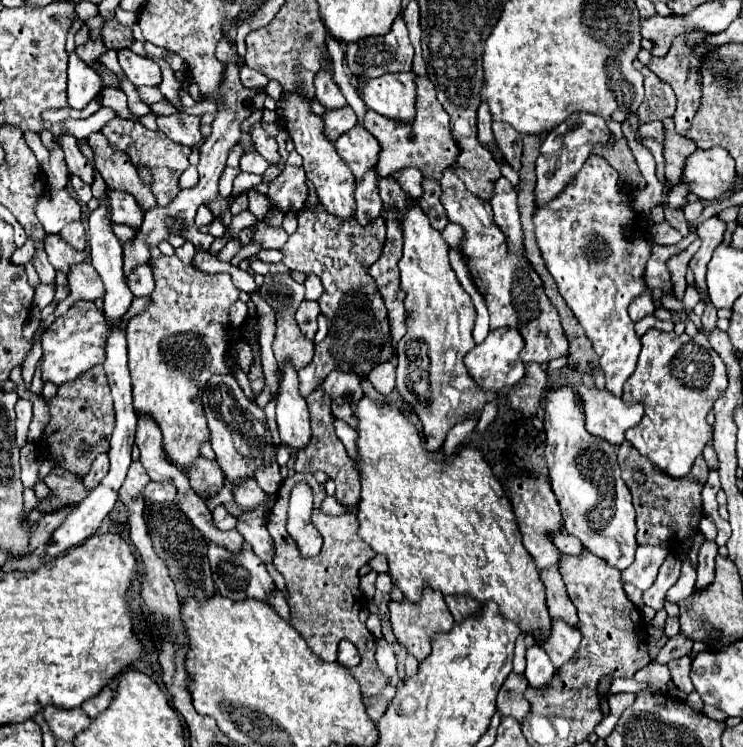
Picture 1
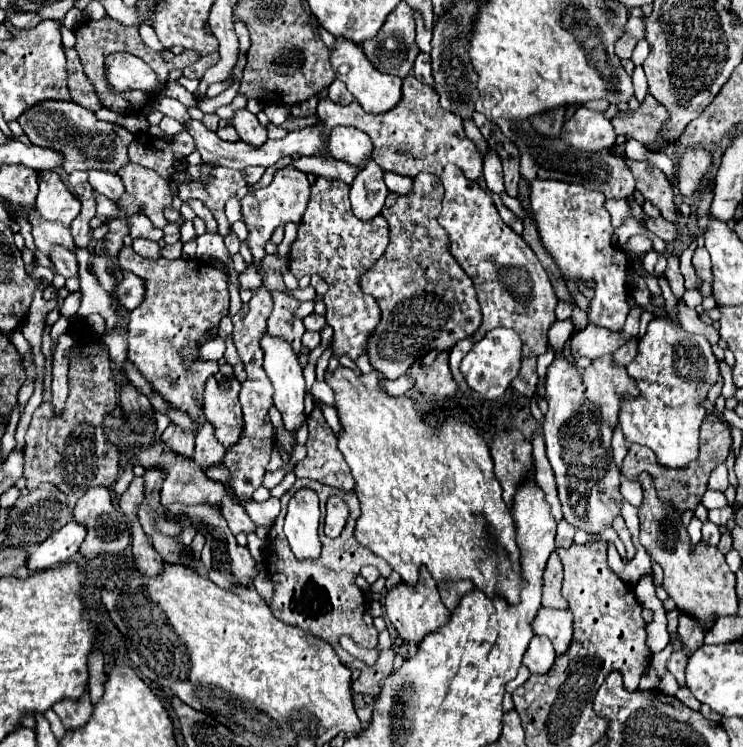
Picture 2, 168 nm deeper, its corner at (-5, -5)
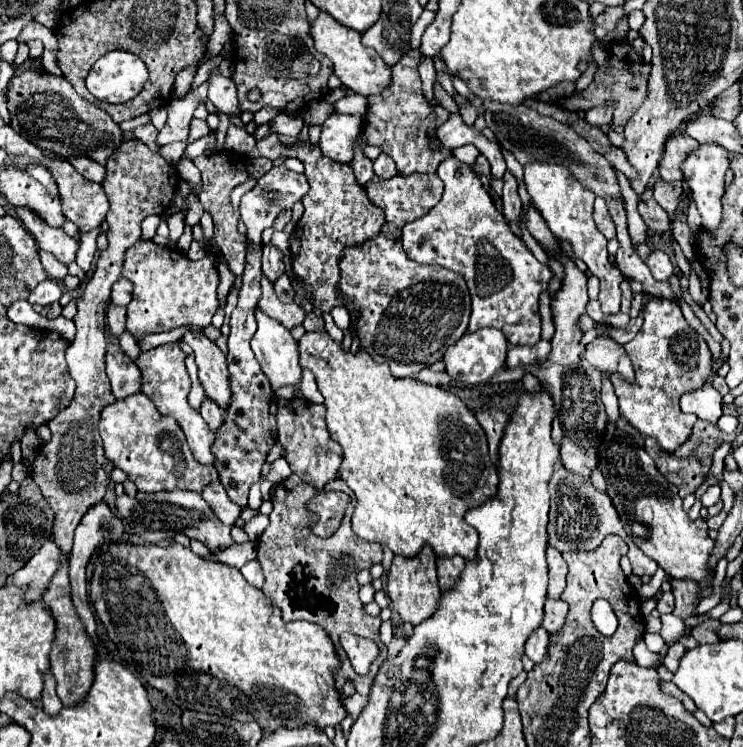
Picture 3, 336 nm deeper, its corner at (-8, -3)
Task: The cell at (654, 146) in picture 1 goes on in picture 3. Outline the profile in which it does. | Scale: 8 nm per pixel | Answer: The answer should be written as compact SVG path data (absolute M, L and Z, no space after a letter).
M482 103L484 105L484 117L486 117L486 127L492 129L492 133L498 137L500 145L504 149L508 149L510 153L514 153L514 157L524 165L530 161L544 161L544 163L556 163L556 165L564 165L572 171L572 175L584 183L594 195L602 197L608 205L610 217L616 225L616 239L620 243L620 249L616 253L616 261L618 267L622 271L624 277L632 277L636 281L640 281L644 285L644 293L652 295L652 297L664 297L664 299L674 299L672 289L666 281L654 281L646 263L636 255L634 247L632 247L632 239L628 235L628 227L626 227L626 209L624 203L620 199L620 187L616 183L616 175L612 171L612 165L600 155L596 153L584 137L580 137L570 125L564 125L552 117L544 117L538 111L530 109L530 107L508 107L508 105L498 105L498 103Z

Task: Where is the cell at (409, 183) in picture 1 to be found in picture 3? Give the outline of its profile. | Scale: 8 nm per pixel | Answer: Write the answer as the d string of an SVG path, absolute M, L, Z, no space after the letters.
M384 153L378 155L378 159L374 161L374 173L378 177L384 177L384 179L394 177L394 173L398 173L394 159L388 159L388 155L384 155Z

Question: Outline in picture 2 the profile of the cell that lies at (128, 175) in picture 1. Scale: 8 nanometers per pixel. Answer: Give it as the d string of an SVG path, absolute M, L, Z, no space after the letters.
M45 101L31 109L27 109L19 123L25 131L25 135L31 139L33 145L39 147L51 147L65 155L63 169L67 173L73 171L107 171L117 173L117 169L123 169L125 163L129 163L127 157L127 145L133 139L133 133L125 131L123 127L117 127L115 123L105 123L95 117L93 111L73 103L73 101Z

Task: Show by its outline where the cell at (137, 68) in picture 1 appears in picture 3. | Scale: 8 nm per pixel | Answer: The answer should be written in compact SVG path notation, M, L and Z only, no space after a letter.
M128 51L102 55L86 77L88 91L106 103L126 103L134 99L148 81L146 65Z

